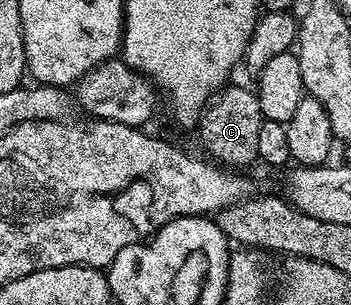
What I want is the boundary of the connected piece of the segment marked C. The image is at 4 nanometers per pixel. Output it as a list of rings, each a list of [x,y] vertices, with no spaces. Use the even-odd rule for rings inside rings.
[[[225,85],[205,106],[200,115],[198,131],[200,130],[200,142],[208,149],[211,159],[226,168],[244,168],[240,166],[248,166],[258,159],[258,132],[262,129],[265,116],[260,111],[255,89],[248,87],[247,90],[244,86],[232,85]]]

